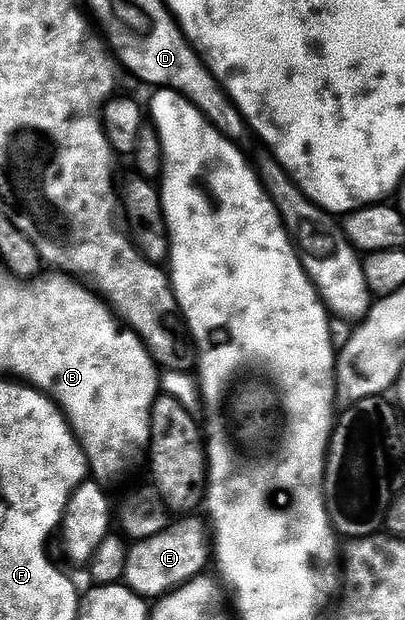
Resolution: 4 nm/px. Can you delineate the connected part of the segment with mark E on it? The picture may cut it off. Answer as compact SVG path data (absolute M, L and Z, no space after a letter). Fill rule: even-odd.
M195 517L182 518L185 520L181 523L176 522L161 533L130 544L129 561L125 565L125 573L123 574L123 583L129 590L148 601L158 601L163 596L168 595L170 591L175 591L178 587L184 587L186 583L190 583L192 579L200 578L206 572L203 570L206 569L207 563L209 567L209 560L213 555L213 547L209 542L209 527L204 520L202 523L199 519L191 518Z

